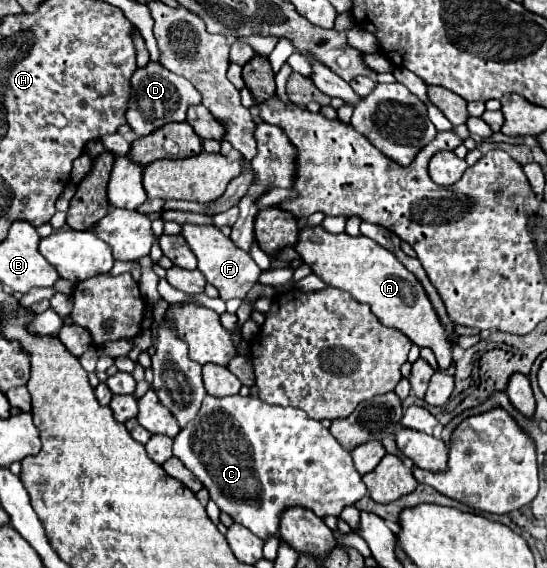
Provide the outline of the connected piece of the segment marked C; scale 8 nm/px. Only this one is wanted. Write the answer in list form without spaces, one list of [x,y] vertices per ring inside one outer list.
[[[205,396],[203,406],[193,422],[189,422],[173,444],[173,454],[203,482],[211,500],[221,512],[227,512],[235,522],[241,522],[259,538],[277,534],[279,514],[289,506],[303,506],[319,514],[339,516],[343,506],[355,504],[367,494],[361,474],[353,466],[351,454],[323,428],[317,420],[307,418],[301,408],[267,404],[251,396]]]

